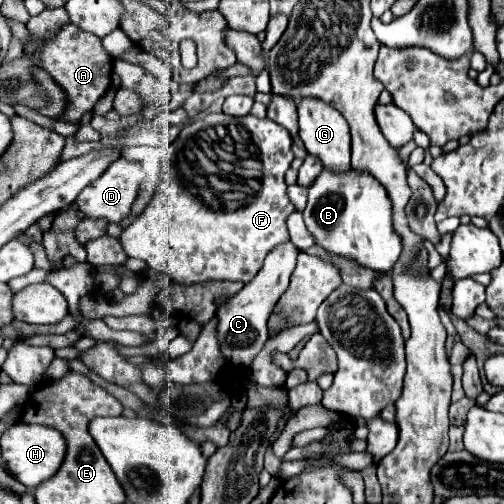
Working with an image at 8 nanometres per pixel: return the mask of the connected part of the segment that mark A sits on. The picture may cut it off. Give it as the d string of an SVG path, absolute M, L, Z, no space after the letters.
M66 24L56 36L46 42L46 58L40 60L40 68L44 68L68 92L68 120L80 120L82 114L86 110L92 110L96 100L110 88L110 54L104 50L102 40L98 36L92 36L92 32L84 32L74 24Z

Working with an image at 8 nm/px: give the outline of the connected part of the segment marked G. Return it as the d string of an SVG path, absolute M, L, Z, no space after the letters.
M312 98L298 100L296 110L298 110L298 128L300 128L298 134L306 150L318 156L324 162L324 166L330 170L348 170L350 168L350 132L344 116L340 116L340 112L334 112L330 104L324 104L324 100L312 100Z

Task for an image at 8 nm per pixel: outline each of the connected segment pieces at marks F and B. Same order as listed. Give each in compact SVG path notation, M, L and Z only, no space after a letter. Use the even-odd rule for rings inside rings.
M220 112L206 114L202 120L186 124L170 146L170 156L164 162L156 194L144 212L128 228L124 228L120 236L124 252L132 258L144 260L148 268L170 276L178 284L196 284L208 280L240 280L244 284L250 282L262 268L266 254L276 244L288 240L286 218L294 212L294 208L288 200L288 184L284 180L284 174L290 168L292 160L292 136L274 120L256 118L252 114L234 118ZM206 128L230 128L230 148L226 148L228 154L222 150L218 158L212 160L212 152L216 150L214 144L218 142L218 148L224 148L224 140L208 138ZM192 138L204 138L206 146L210 146L204 150L204 154L214 162L212 172L202 170L204 160L200 160L192 150Z
M356 168L348 172L322 170L312 186L308 186L308 204L302 214L316 242L330 254L354 258L378 272L390 272L400 258L400 236L392 228L392 202L386 188L370 172L360 174Z

